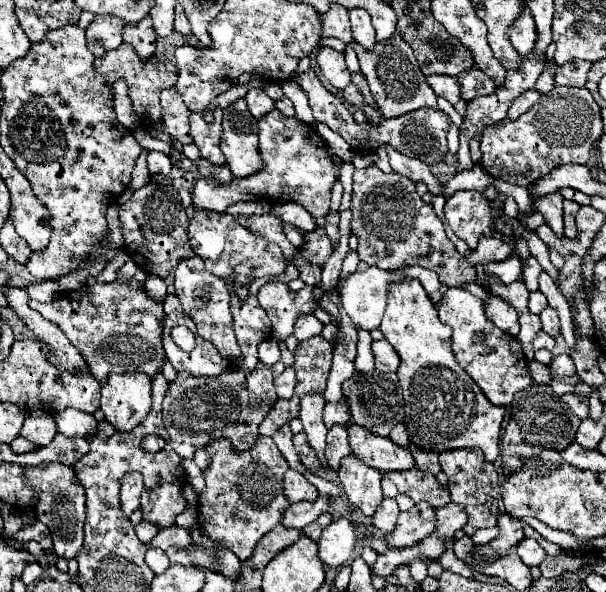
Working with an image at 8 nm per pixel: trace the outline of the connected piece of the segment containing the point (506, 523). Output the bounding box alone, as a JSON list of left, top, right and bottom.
[477,513,563,559]

